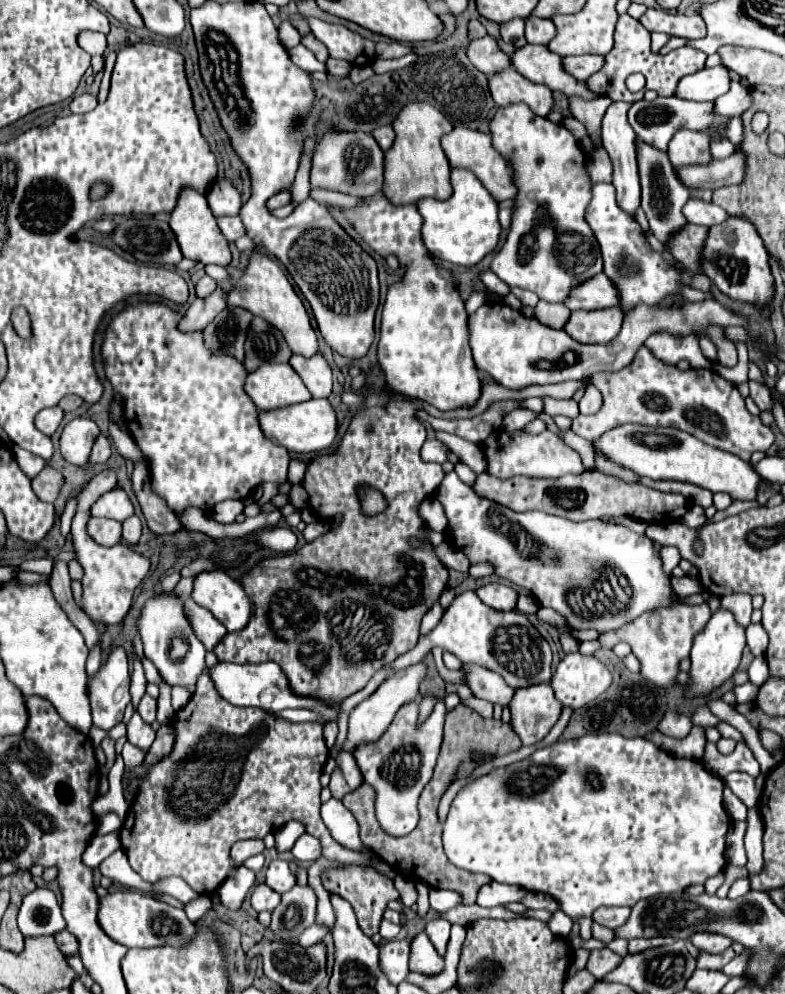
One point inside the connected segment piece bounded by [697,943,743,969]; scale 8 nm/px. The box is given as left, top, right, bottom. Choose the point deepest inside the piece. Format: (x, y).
(705, 960)

